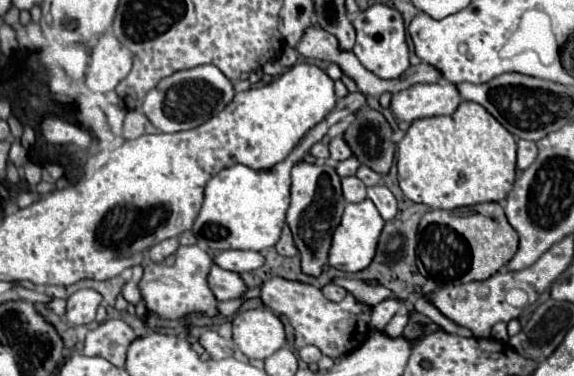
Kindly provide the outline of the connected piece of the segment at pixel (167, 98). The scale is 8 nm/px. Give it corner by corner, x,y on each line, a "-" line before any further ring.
195,66
191,70
179,70
163,78
163,82
159,82
159,86
155,86
147,94
143,102
143,114
161,132
181,132
191,130
207,122
207,118
219,114
219,110
223,110
233,96
233,84
227,78
223,78
223,74
219,74
217,66

